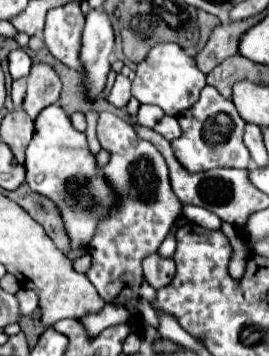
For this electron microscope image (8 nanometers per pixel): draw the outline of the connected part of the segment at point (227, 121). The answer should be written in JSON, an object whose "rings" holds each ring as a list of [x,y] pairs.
{"rings":[[[207,85],[201,91],[201,99],[185,113],[179,113],[177,119],[179,119],[183,133],[181,137],[171,141],[171,147],[173,147],[177,161],[189,173],[201,173],[201,171],[209,171],[215,167],[237,167],[237,169],[245,167],[247,169],[251,165],[251,155],[243,143],[245,121],[237,113],[235,105],[223,99],[215,87]]]}

